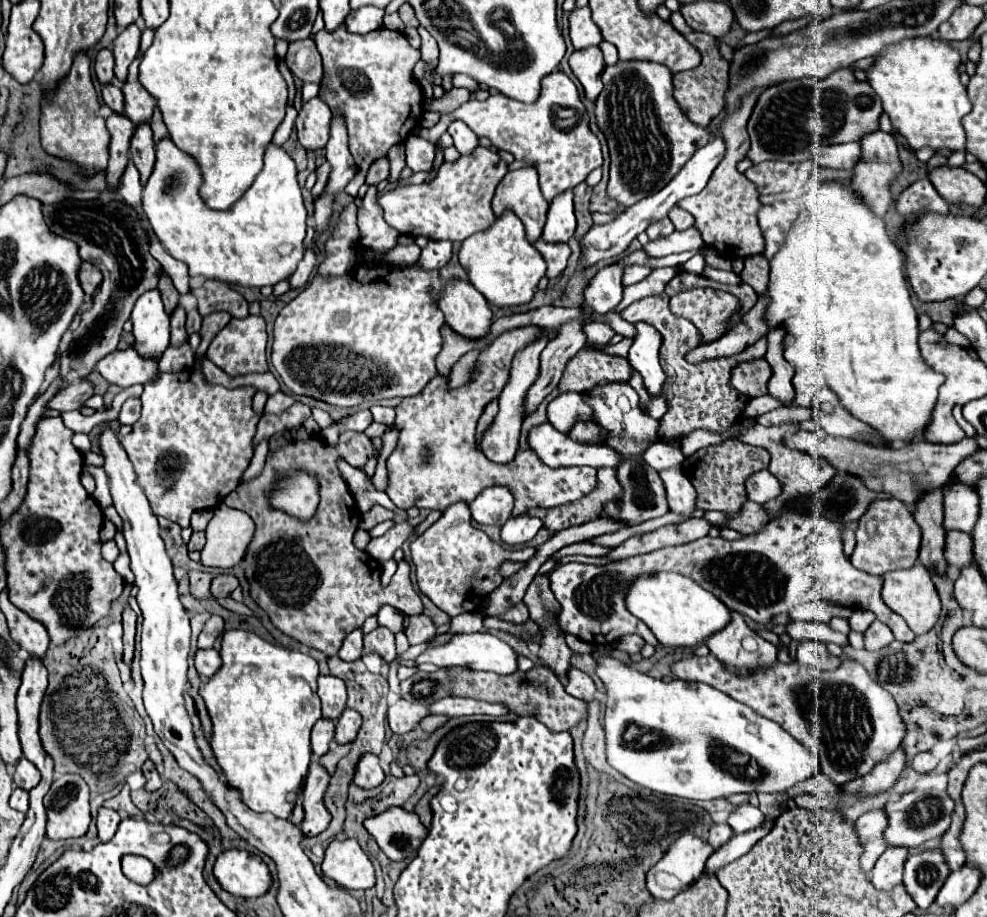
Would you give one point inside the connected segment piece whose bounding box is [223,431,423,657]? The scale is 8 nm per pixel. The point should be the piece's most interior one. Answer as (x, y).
(316, 586)

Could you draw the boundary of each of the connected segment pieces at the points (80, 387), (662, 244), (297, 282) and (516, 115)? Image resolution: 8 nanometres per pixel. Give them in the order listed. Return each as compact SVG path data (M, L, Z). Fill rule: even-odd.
M75 381L61 389L49 403L47 409L55 411L71 411L71 409L81 409L81 405L93 395L93 385L87 381Z
M691 227L687 231L673 231L663 239L649 241L643 249L649 257L665 257L671 253L683 253L697 247L703 247L703 239L699 237L699 231Z
M307 249L307 257L299 263L297 271L291 275L289 279L289 285L291 289L303 289L307 285L307 281L311 279L311 273L313 273L313 267L315 267L315 253L311 249Z
M553 71L541 81L541 93L535 103L525 104L505 95L490 95L485 101L471 97L459 109L443 115L437 127L447 131L457 119L467 123L477 135L489 137L493 147L513 153L517 161L535 161L541 191L547 201L565 189L573 189L595 167L603 165L601 143L589 129L587 109L579 99L575 83L563 71Z

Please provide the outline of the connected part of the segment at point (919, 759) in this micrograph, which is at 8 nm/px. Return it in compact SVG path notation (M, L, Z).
M919 753L913 761L909 761L909 765L917 771L917 773L927 773L927 771L931 771L935 765L937 765L937 761L931 757L929 753Z

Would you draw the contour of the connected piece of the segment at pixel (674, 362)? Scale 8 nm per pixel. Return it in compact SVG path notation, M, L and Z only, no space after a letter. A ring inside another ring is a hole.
M681 271L665 289L665 293L655 295L655 297L647 297L641 301L635 301L633 305L629 305L621 317L625 321L637 323L649 323L651 327L657 327L657 331L663 337L663 353L661 353L661 361L663 361L663 369L667 369L667 385L663 387L663 397L669 401L669 411L665 413L665 417L659 421L661 429L659 429L659 439L683 439L687 433L695 431L695 429L705 429L705 431L725 431L729 425L739 423L743 419L743 409L747 405L747 397L743 397L735 387L731 387L729 381L729 373L731 367L737 367L745 361L753 361L753 359L763 359L765 351L767 351L767 339L763 337L759 343L751 345L751 349L745 349L743 353L739 353L739 357L727 357L727 359L715 359L715 361L707 361L703 365L691 365L685 361L685 353L689 349L695 349L701 345L701 337L699 337L699 329L695 329L695 325L683 317L677 317L671 313L669 309L669 299L681 291L693 289L693 287L713 287L713 289L727 289L729 293L735 293L739 297L739 301L743 301L743 311L747 313L747 309L751 309L757 303L757 293L753 291L751 285L747 283L739 283L739 285L721 285L717 281L711 281L703 275L691 275L687 271Z

